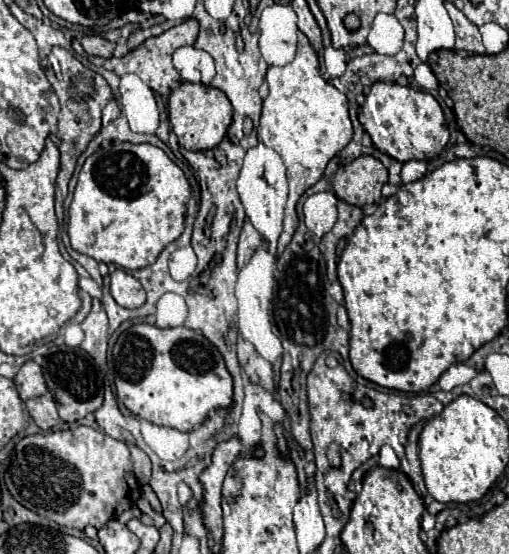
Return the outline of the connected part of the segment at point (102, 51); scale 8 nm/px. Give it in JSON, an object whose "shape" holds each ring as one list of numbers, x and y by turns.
{"shape":[[84,36,82,38,82,48,86,50,86,54,90,56,100,56,100,58,110,58,116,44,100,38,100,36]]}

